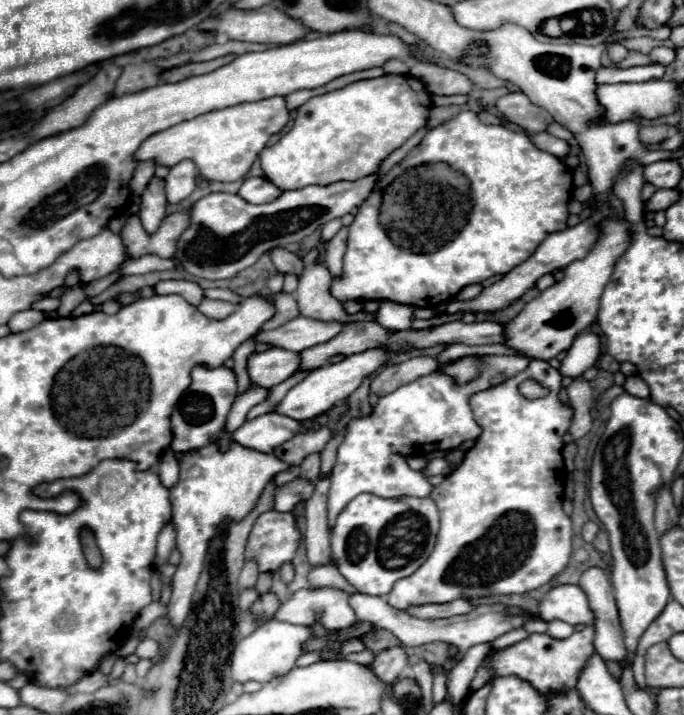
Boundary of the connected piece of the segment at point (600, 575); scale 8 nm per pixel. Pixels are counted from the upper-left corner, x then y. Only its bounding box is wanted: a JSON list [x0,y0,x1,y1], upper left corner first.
[578,568,624,660]

